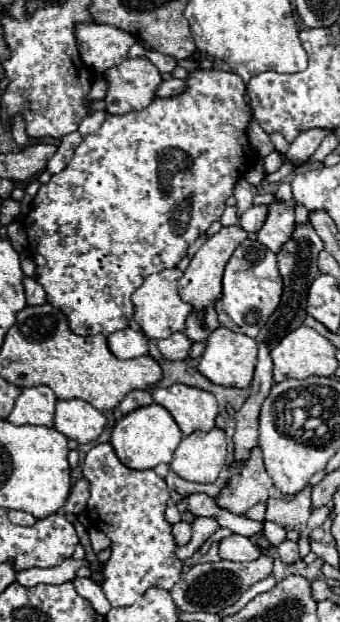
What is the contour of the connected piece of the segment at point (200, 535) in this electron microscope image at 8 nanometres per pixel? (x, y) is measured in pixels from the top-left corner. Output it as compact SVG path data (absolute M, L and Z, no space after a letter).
M196 516L196 520L192 522L192 538L186 546L178 546L176 548L176 556L180 560L186 560L190 558L192 554L196 554L200 550L200 546L220 528L220 524L214 520L214 518L202 518L202 516Z

